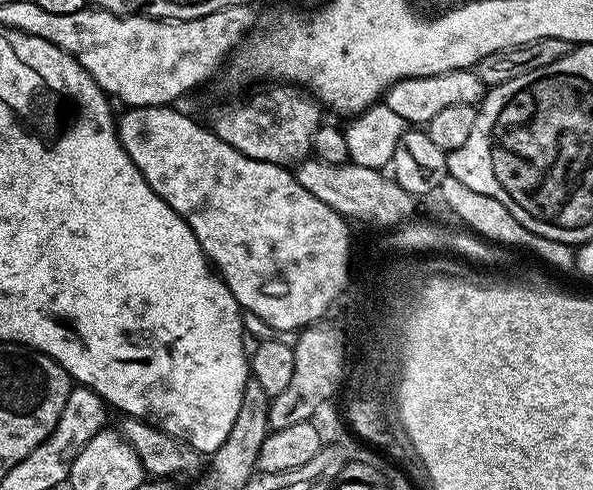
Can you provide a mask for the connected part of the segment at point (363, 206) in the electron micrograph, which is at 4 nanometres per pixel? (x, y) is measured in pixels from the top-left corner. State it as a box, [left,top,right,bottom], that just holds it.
[295,157,407,229]

